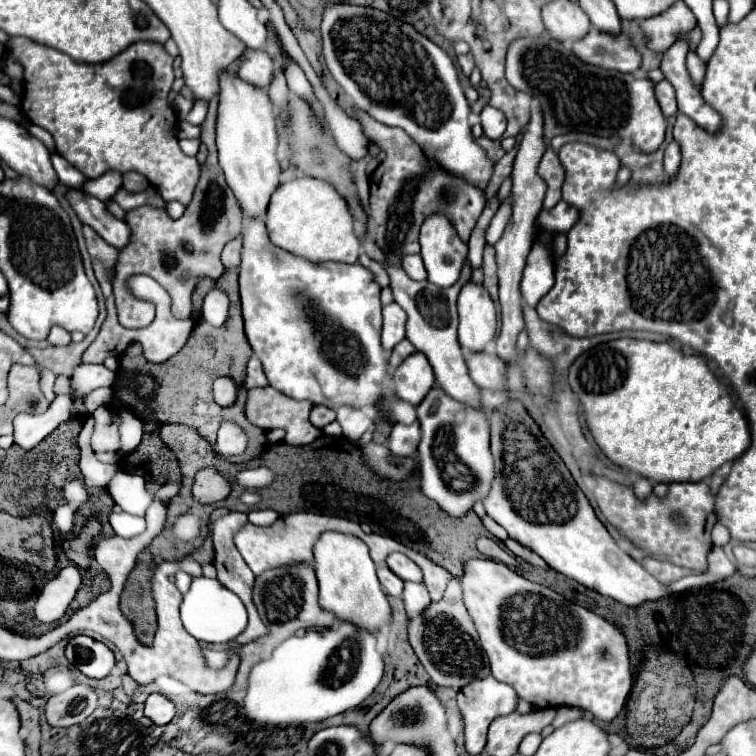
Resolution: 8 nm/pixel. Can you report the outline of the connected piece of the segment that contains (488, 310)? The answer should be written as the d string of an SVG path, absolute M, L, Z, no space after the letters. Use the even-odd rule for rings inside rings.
M468 282L458 296L458 340L464 352L484 352L496 340L496 310L484 286Z

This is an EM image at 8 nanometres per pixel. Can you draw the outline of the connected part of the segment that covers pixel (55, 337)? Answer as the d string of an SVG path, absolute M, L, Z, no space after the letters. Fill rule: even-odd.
M54 326L54 328L50 330L48 342L50 342L50 346L62 346L62 344L68 344L68 342L70 342L70 332L64 330L62 326Z

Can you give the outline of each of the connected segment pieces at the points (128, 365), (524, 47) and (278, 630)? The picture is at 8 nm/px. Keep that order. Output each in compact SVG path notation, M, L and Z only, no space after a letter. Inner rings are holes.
M226 270L224 276L218 280L220 288L228 292L230 296L230 318L222 328L214 328L210 324L196 324L196 328L192 330L186 346L172 358L168 358L162 364L154 364L148 362L142 354L140 344L132 344L126 348L126 352L120 358L120 368L122 368L122 378L134 376L134 374L150 374L152 378L156 378L156 388L154 388L154 398L152 400L142 400L138 398L136 392L132 392L132 388L124 386L116 392L118 400L128 404L130 408L134 408L138 414L170 414L170 424L186 424L190 428L220 428L222 420L230 420L234 424L238 424L240 428L246 430L248 434L248 452L244 452L242 456L234 456L228 458L232 462L248 462L252 458L256 458L262 448L268 444L266 432L262 428L256 428L254 424L250 424L246 420L244 414L244 404L246 404L246 396L244 396L244 372L246 372L246 362L252 356L252 348L246 340L244 334L244 322L242 322L242 310L240 310L240 294L238 294L238 286L236 286L236 274L238 270ZM218 376L230 376L236 380L236 384L240 386L238 390L238 400L228 406L228 408L220 408L214 404L212 400L212 382Z
M548 36L518 38L506 56L506 80L520 92L538 96L544 114L544 142L568 130L630 140L642 152L654 152L664 140L666 118L654 96L654 82L638 74L622 74L590 66L566 52L562 42Z
M302 564L296 568L274 568L256 578L254 584L254 604L258 608L260 618L270 628L270 634L264 638L256 638L244 644L244 660L240 662L236 682L244 684L248 678L248 668L268 656L276 644L290 638L298 628L330 628L336 620L330 612L324 612L318 604L318 580L314 576L314 568L310 564Z

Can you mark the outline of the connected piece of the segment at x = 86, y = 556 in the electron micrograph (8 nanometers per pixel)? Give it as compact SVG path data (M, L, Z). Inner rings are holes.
M90 518L72 540L62 542L62 550L78 568L82 570L90 568L90 548L94 540L100 536L100 532L102 528L96 528L96 518Z

